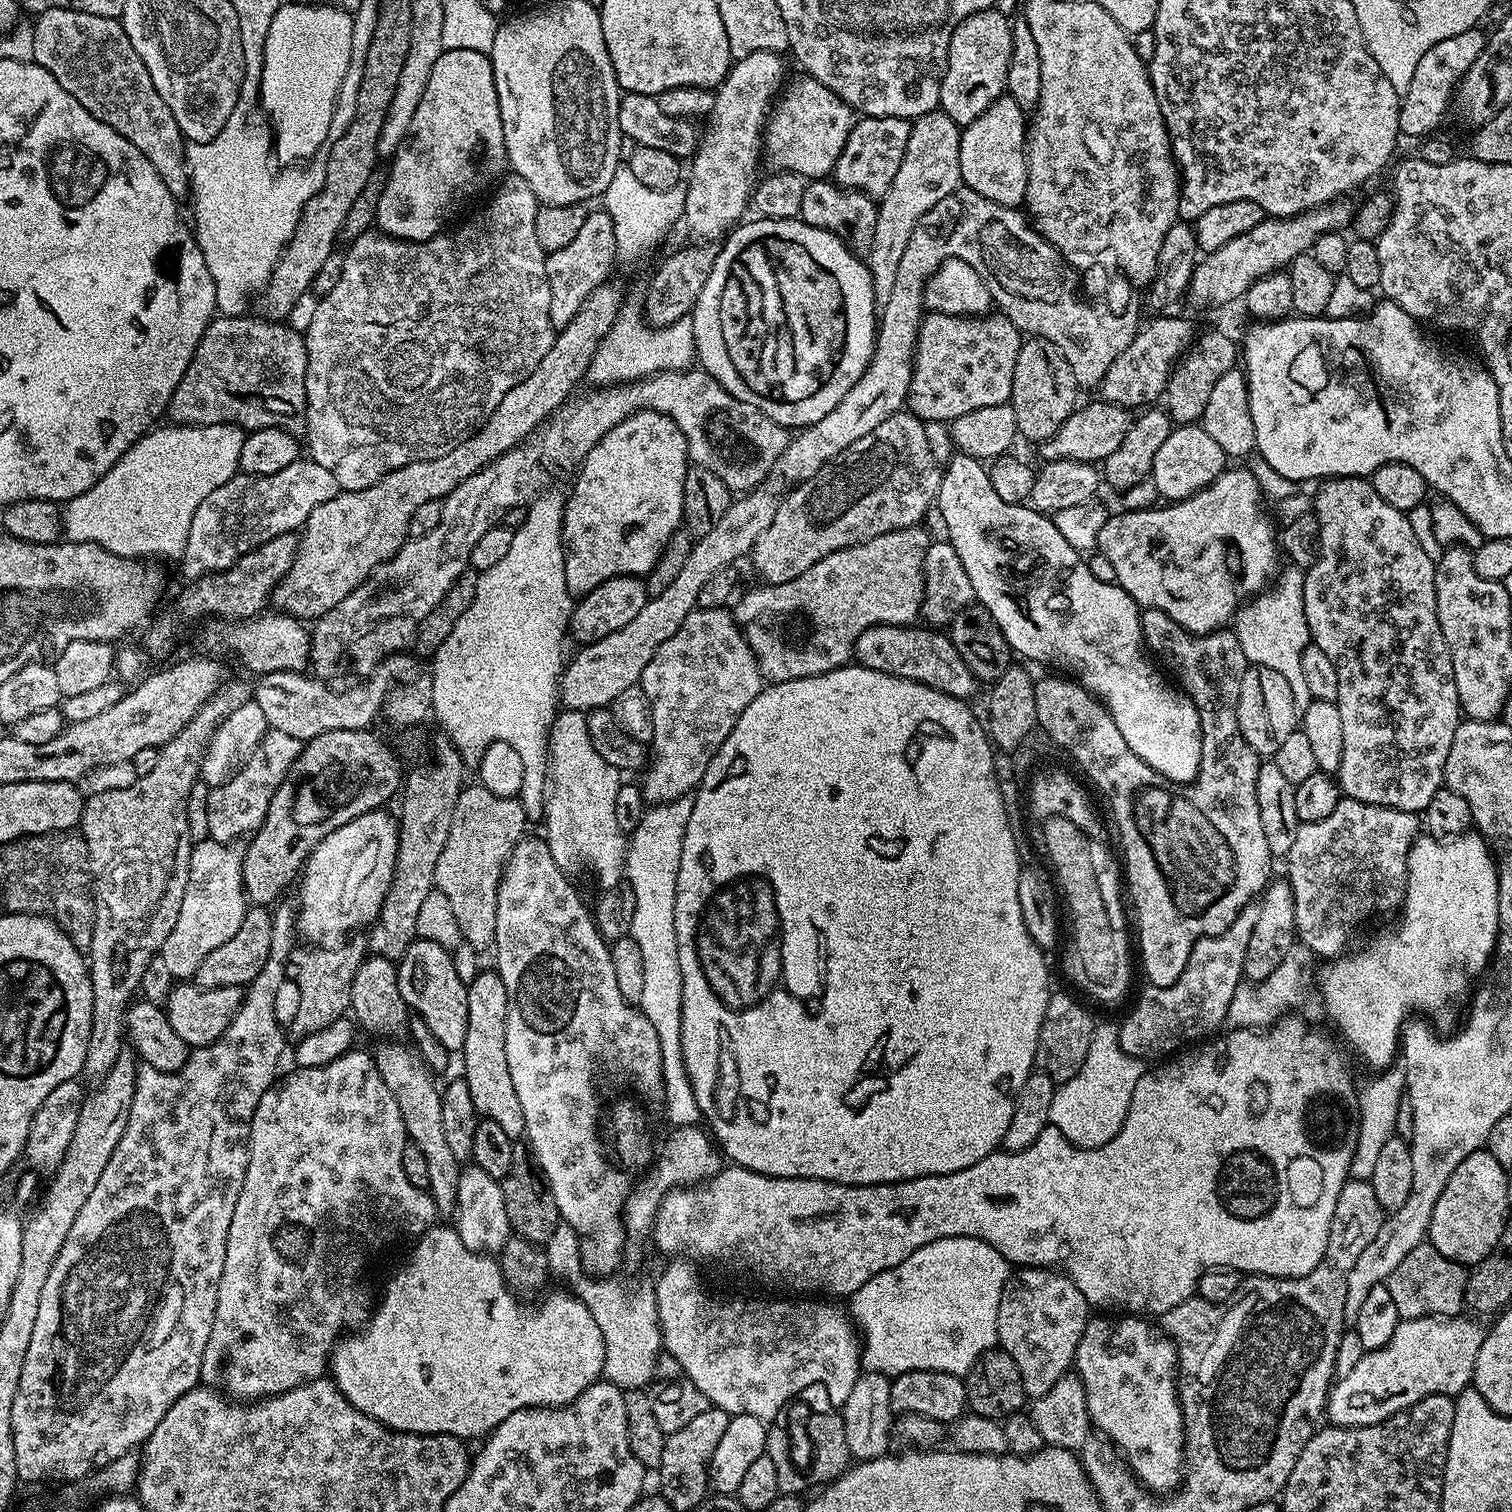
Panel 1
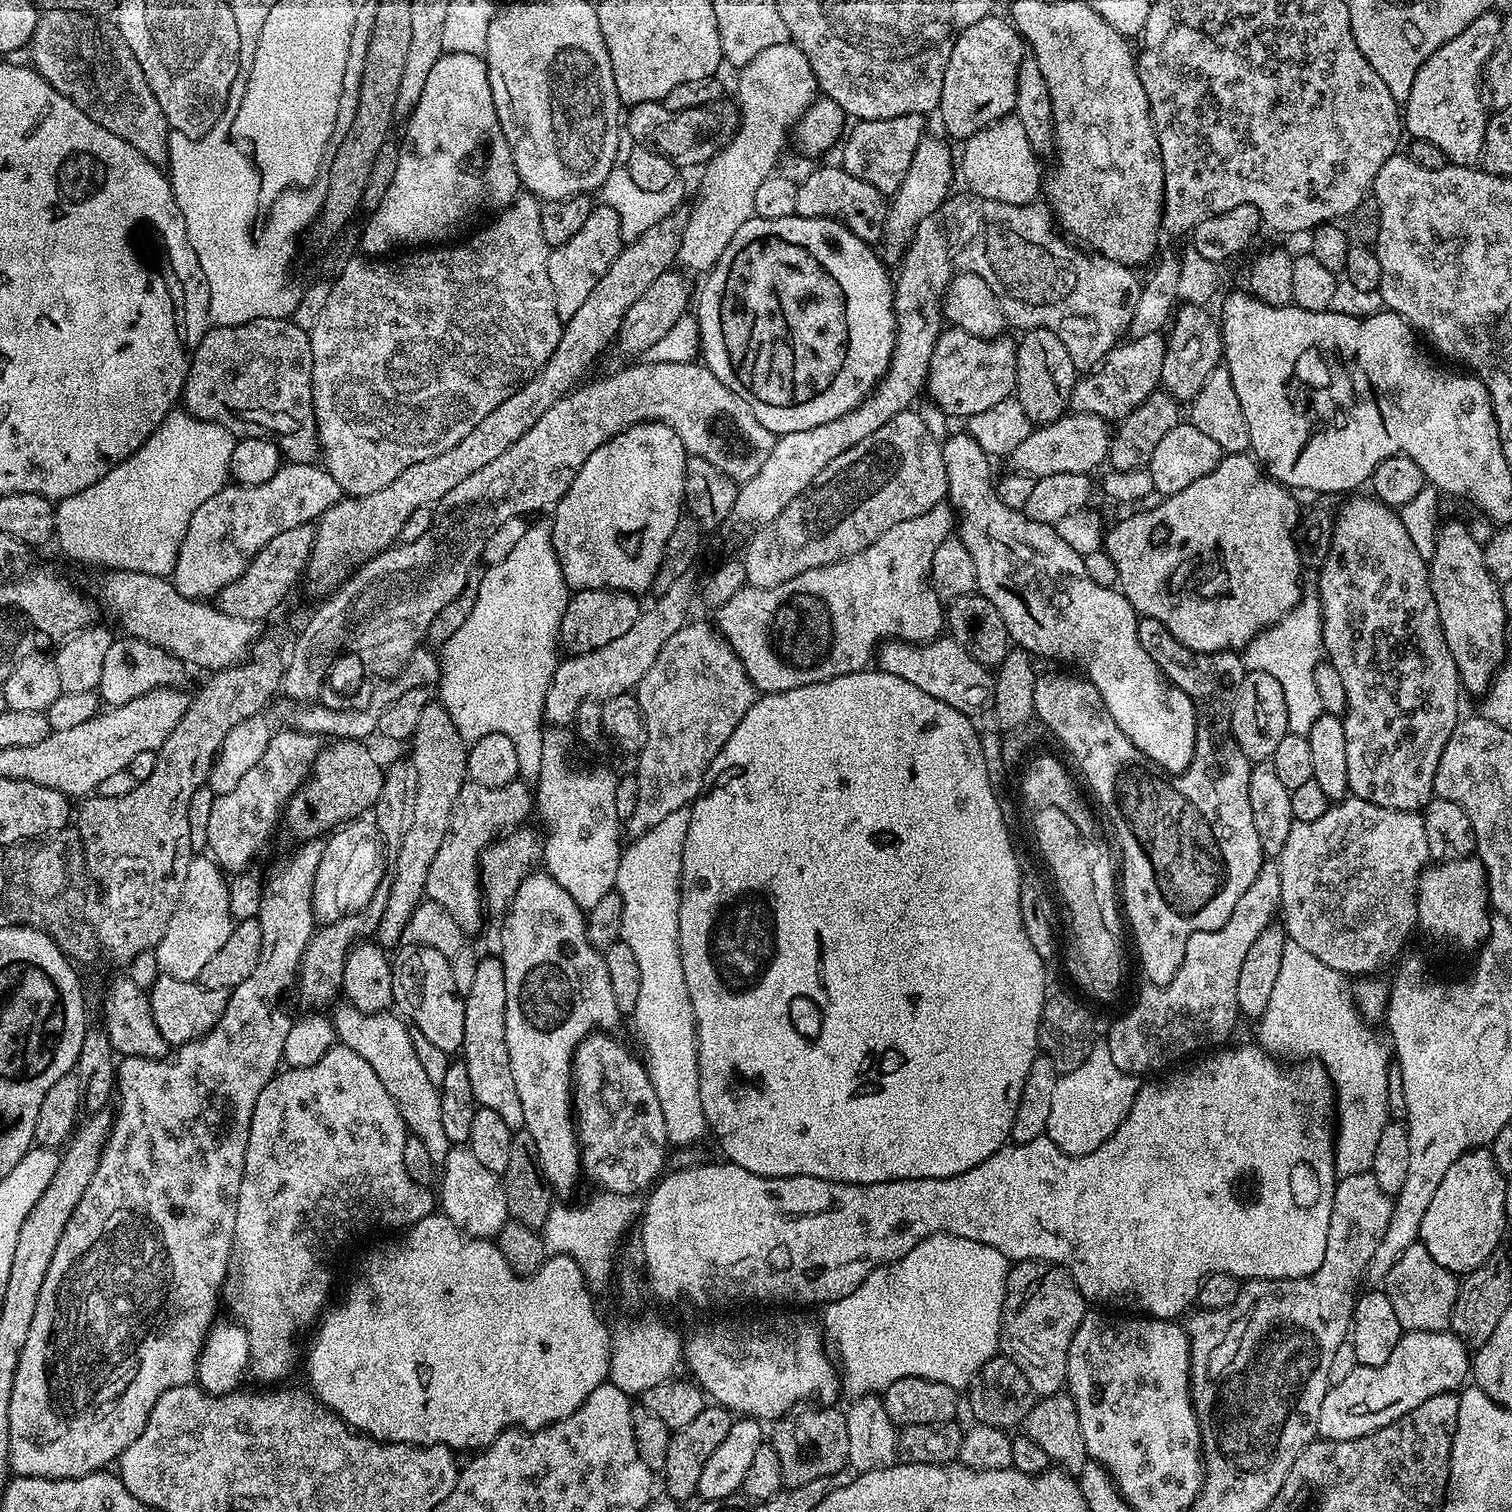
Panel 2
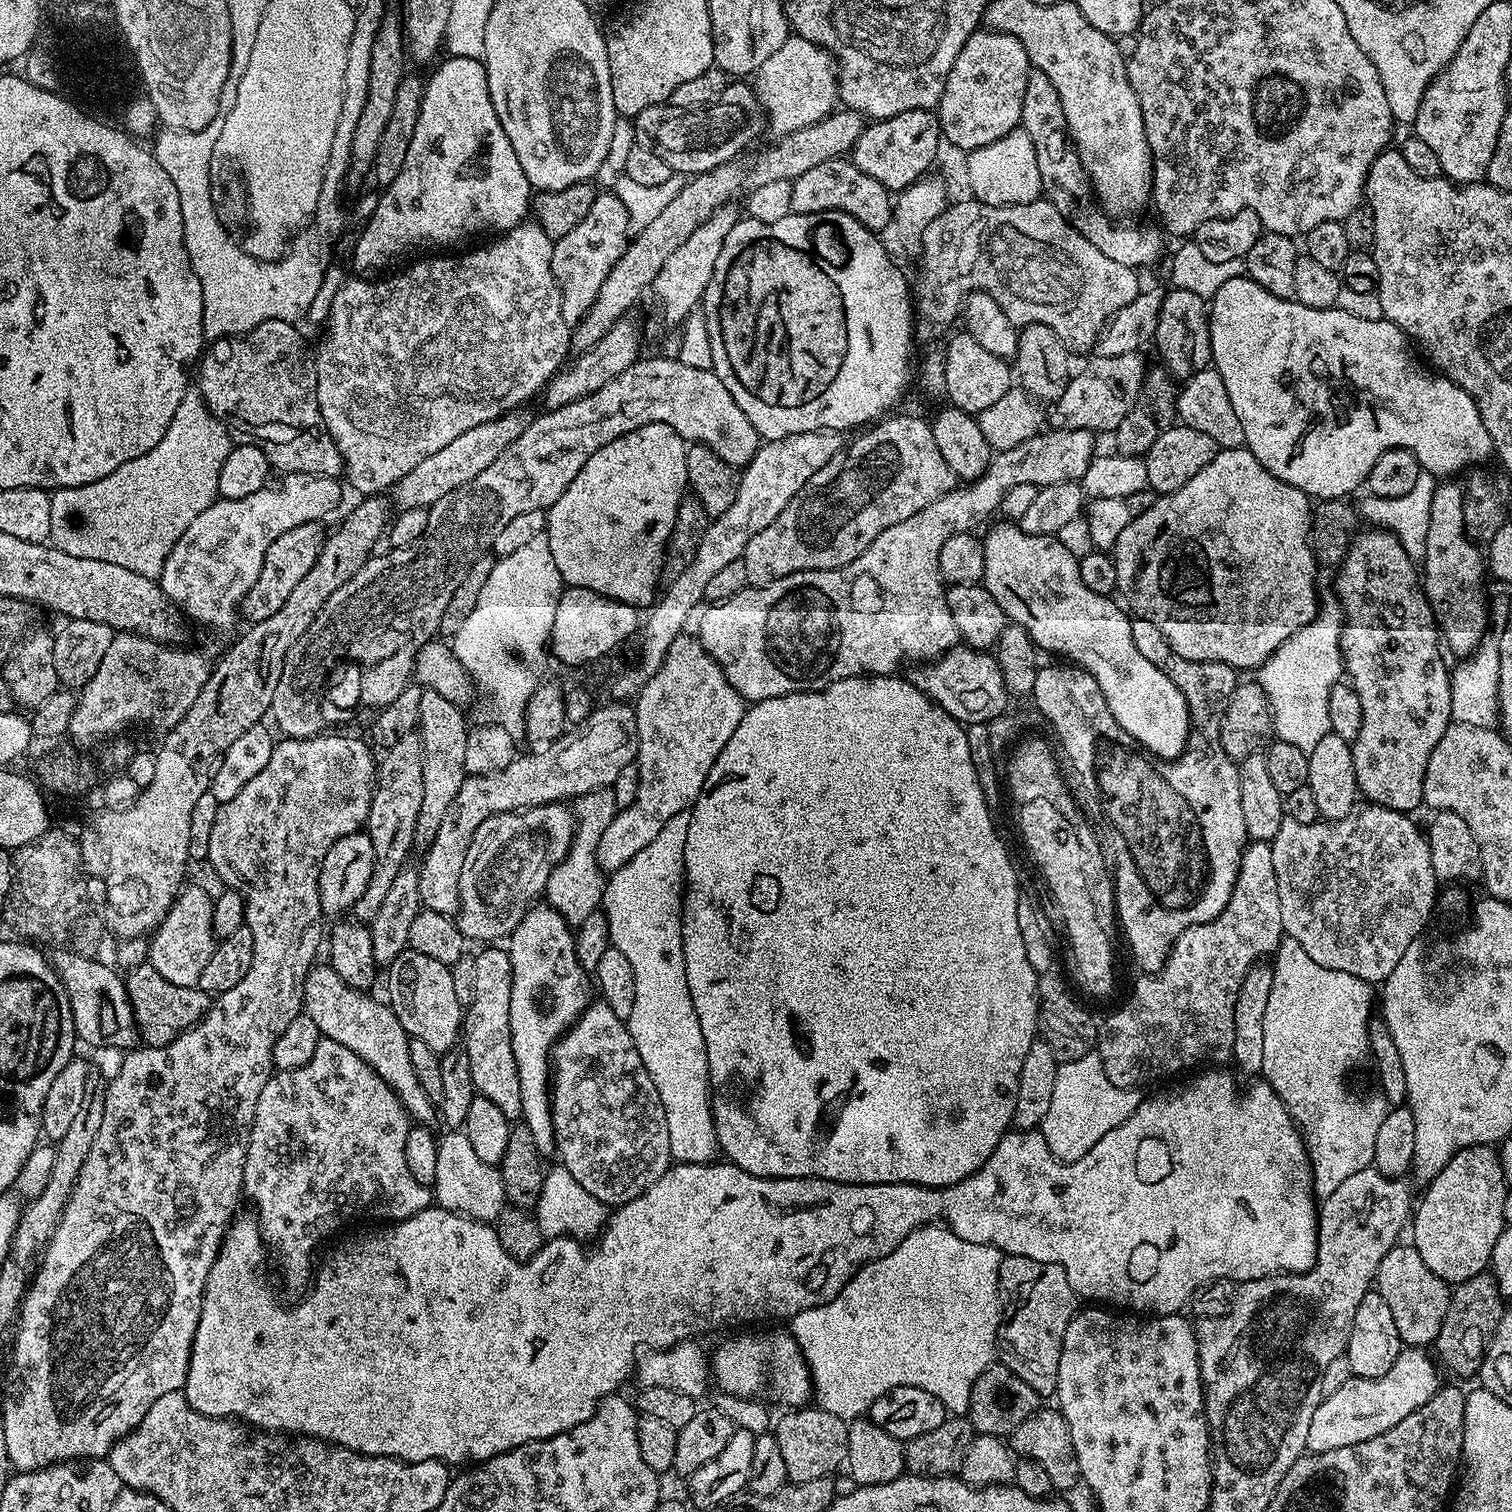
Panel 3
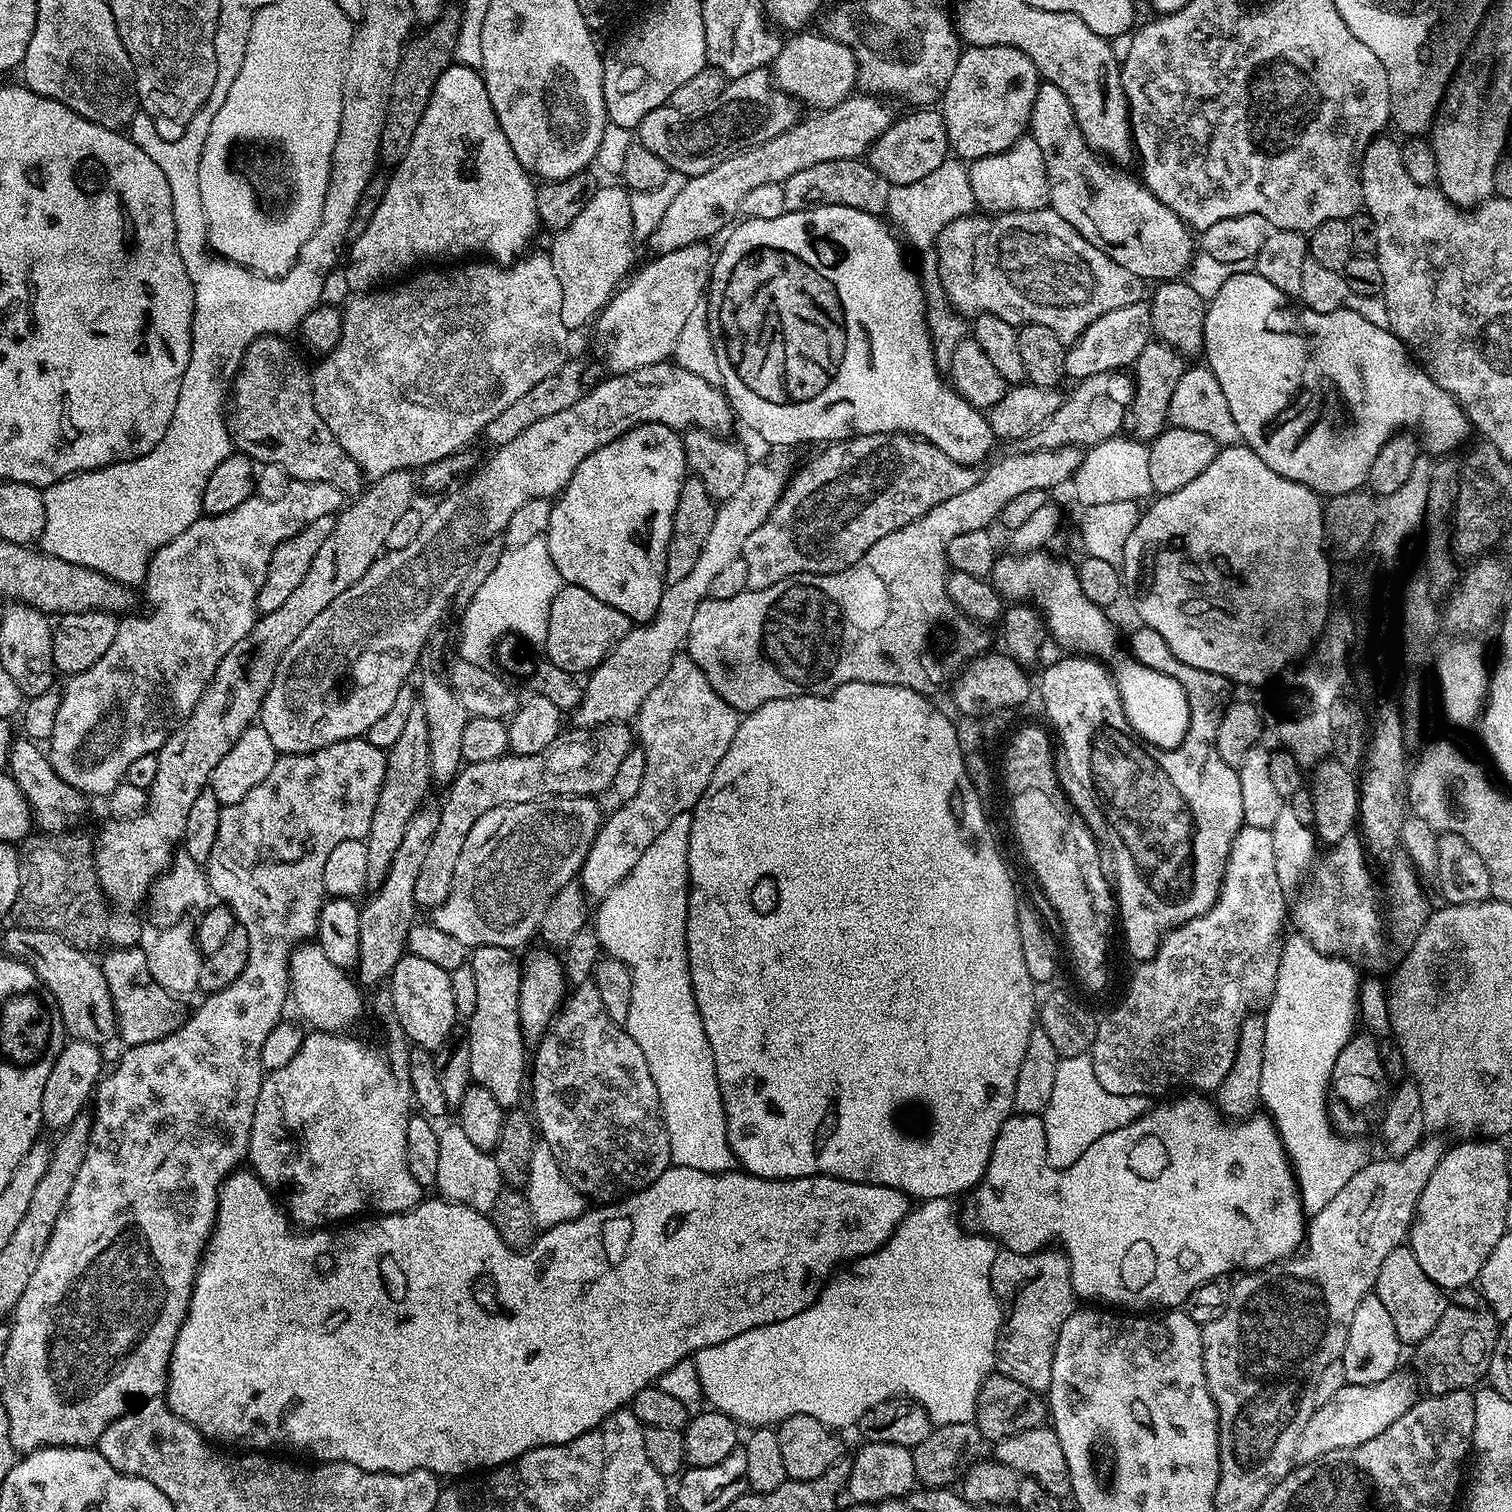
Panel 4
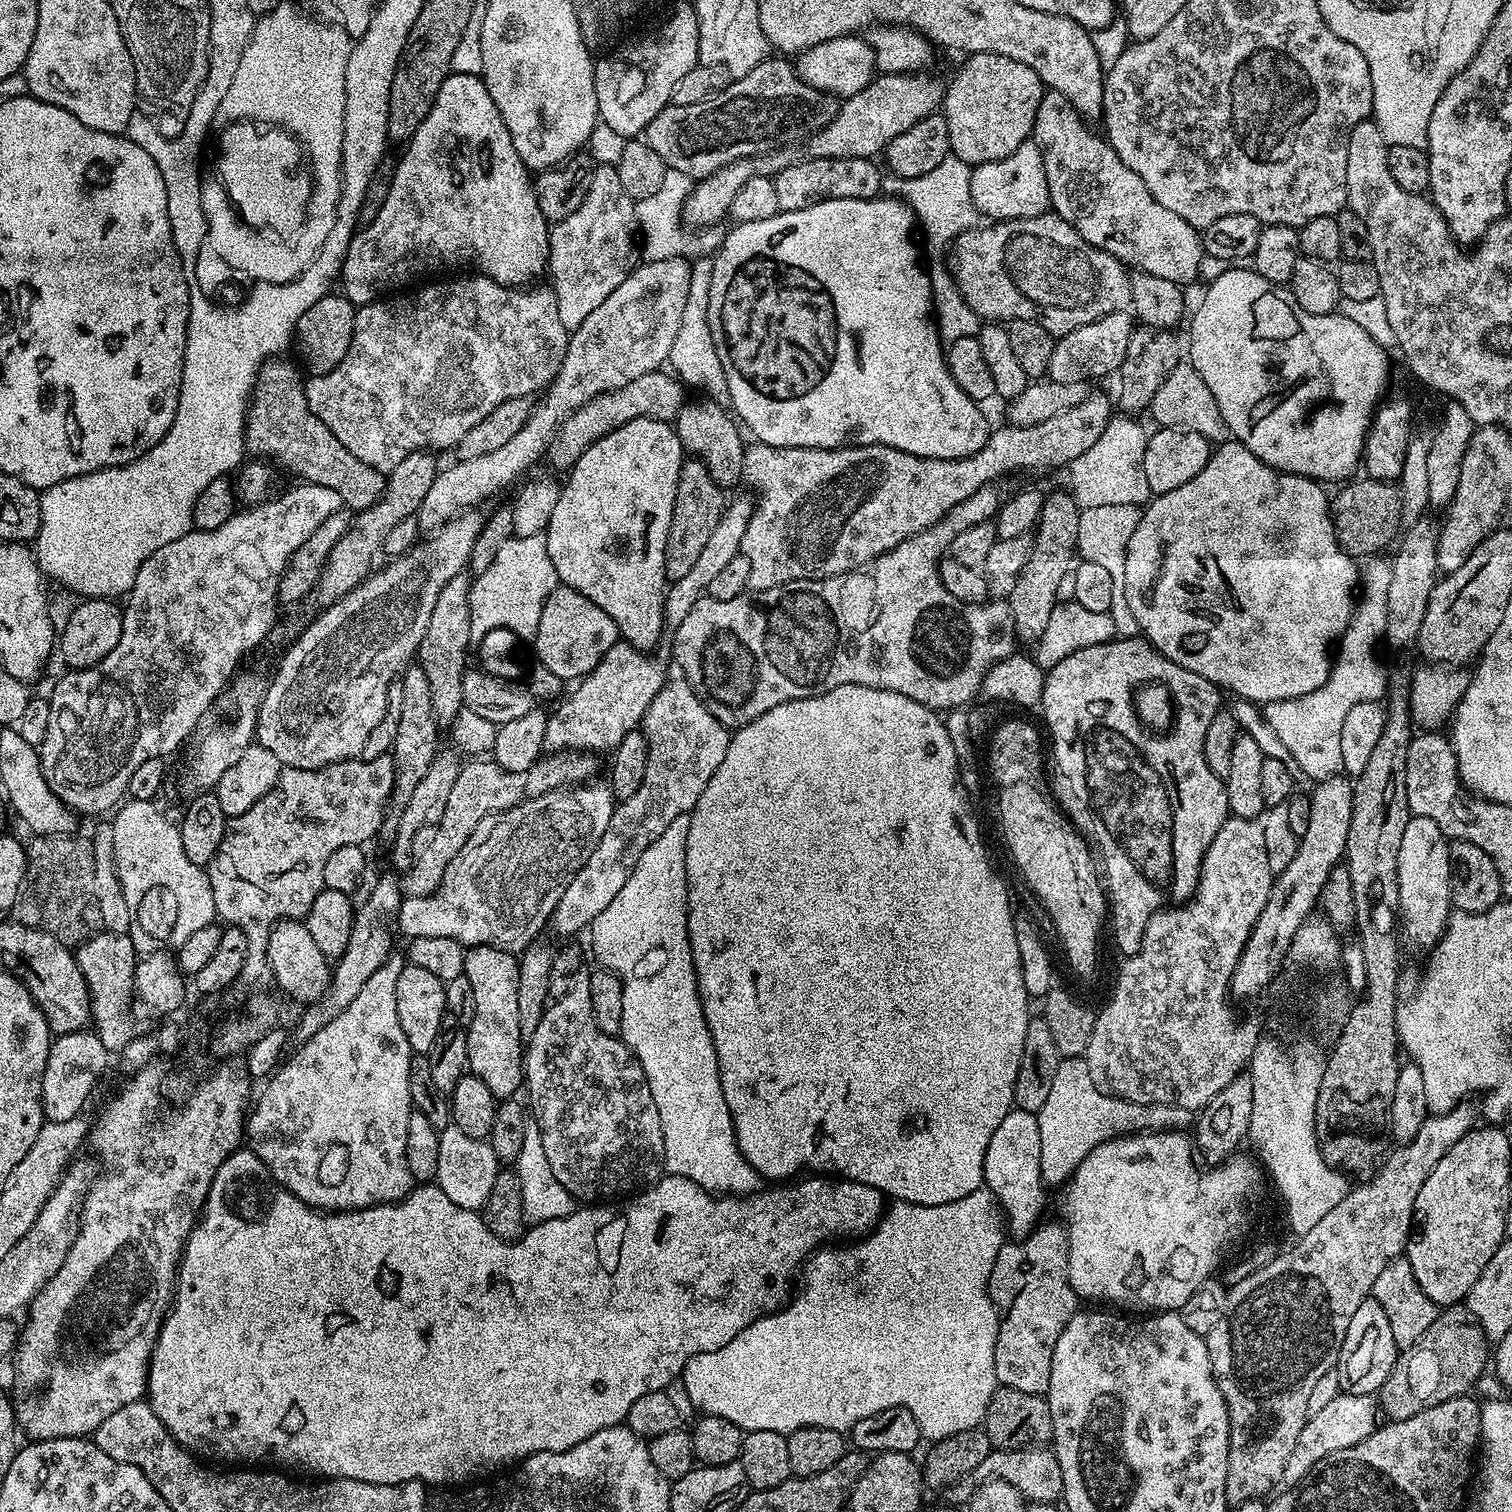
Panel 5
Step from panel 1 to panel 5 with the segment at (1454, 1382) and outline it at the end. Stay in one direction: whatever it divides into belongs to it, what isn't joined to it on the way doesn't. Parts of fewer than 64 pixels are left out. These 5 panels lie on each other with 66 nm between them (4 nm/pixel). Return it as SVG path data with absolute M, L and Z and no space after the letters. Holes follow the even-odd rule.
M1341 1394L1329 1402L1326 1407L1309 1415L1308 1421L1302 1426L1302 1434L1298 1434L1298 1442L1294 1442L1294 1450L1290 1450L1290 1458L1286 1458L1286 1470L1283 1483L1291 1486L1306 1474L1322 1458L1334 1454L1338 1450L1346 1450L1358 1442L1362 1442L1378 1427L1378 1404L1372 1396L1350 1396Z

